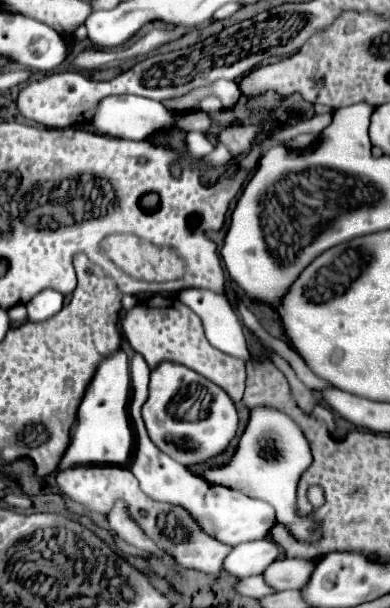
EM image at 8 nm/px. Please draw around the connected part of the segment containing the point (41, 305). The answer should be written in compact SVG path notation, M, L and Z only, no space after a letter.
M45 290L39 292L29 304L27 304L27 320L41 322L51 316L55 316L63 308L63 294L57 290Z

